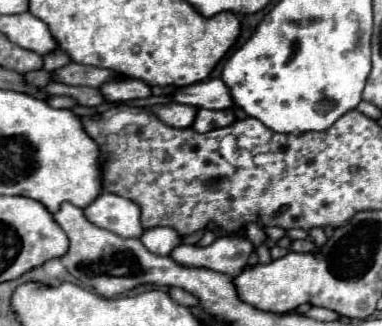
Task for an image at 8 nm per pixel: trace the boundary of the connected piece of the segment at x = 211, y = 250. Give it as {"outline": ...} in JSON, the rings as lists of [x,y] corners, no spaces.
{"outline":[[[242,234],[220,236],[210,246],[176,246],[172,250],[172,260],[188,268],[208,268],[228,276],[238,276],[246,266],[246,260],[254,246]]]}

